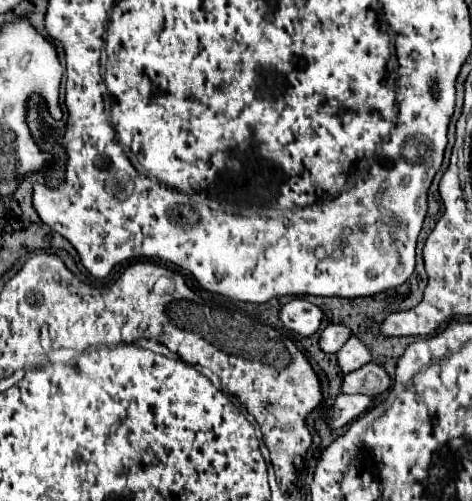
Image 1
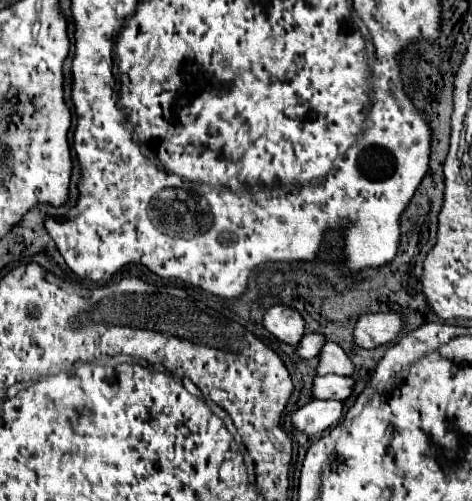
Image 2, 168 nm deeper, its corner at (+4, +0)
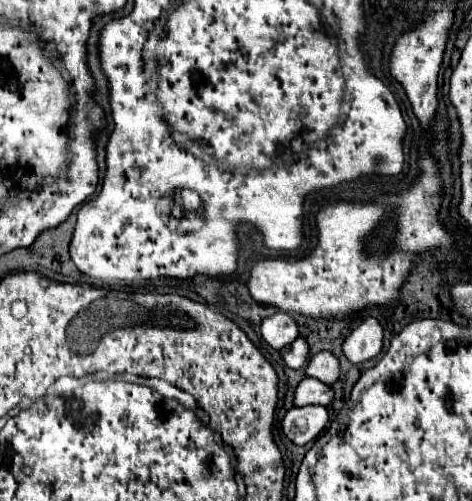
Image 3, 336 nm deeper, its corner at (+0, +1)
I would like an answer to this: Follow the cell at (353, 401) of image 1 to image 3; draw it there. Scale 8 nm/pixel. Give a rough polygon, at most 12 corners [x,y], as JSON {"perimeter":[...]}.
{"perimeter":[[294,406],[282,420],[294,444],[316,440],[328,424],[326,406]]}

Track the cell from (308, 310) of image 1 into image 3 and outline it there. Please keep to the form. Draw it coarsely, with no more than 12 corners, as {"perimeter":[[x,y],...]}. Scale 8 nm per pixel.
{"perimeter":[[284,312],[264,318],[262,338],[276,350],[292,344],[298,324]]}

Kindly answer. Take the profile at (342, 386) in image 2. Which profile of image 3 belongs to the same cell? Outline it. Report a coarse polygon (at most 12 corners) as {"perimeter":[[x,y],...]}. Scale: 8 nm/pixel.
{"perimeter":[[304,378],[294,394],[294,404],[330,406],[332,386]]}

